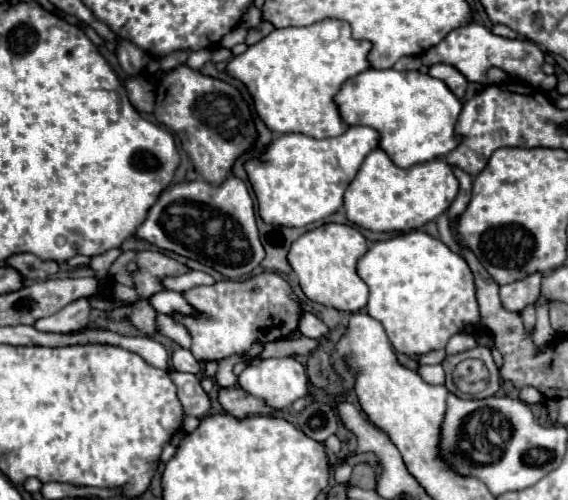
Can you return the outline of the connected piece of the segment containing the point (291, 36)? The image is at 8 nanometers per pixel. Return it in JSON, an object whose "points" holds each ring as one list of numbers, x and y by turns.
{"points":[[322,20,304,28,278,28,258,44,250,46,244,54,234,56,228,64,228,74,246,84,256,102,258,116,276,134,300,132,312,138,332,138,346,132,346,124,338,112,334,96,348,78,358,76,370,68,368,54,372,44,368,40,354,40,350,26,342,20]]}

